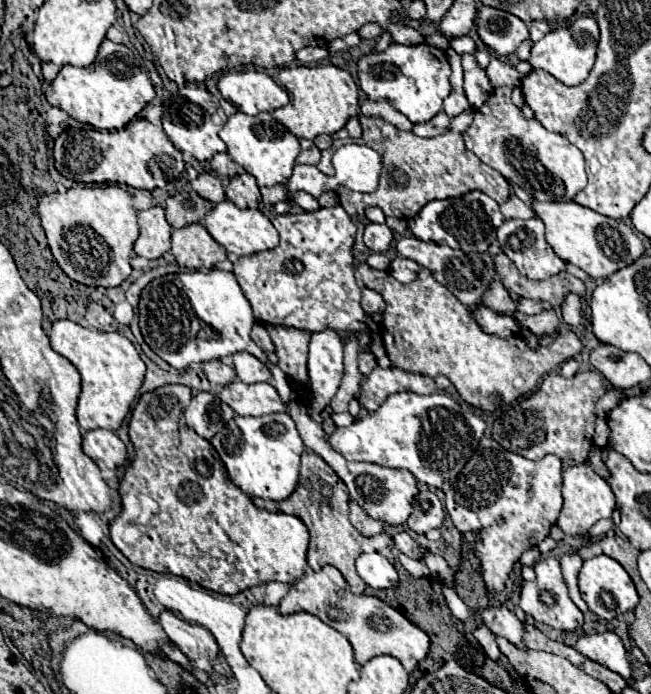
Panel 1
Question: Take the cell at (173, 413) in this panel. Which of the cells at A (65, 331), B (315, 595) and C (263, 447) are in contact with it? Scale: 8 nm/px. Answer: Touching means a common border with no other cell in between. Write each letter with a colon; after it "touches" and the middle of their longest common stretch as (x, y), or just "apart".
A: touches (132, 408)
B: touches (299, 578)
C: touches (232, 481)

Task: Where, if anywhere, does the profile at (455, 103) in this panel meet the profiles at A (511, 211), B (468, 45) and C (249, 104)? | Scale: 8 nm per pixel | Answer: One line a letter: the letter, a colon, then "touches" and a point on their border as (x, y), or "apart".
A: apart
B: touches (455, 51)
C: apart

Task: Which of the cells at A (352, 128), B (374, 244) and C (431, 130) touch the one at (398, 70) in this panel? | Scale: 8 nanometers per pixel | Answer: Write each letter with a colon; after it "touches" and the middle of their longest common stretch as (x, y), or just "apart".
A: apart
B: apart
C: touches (428, 119)

